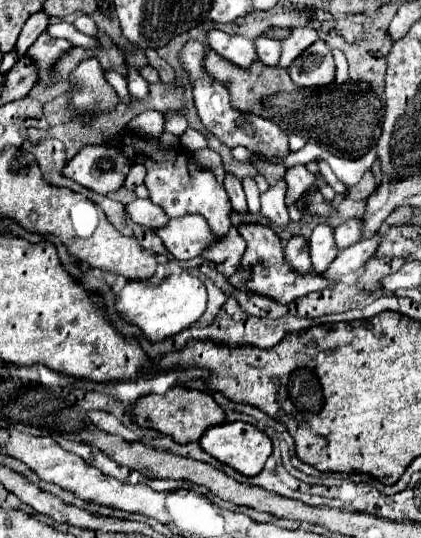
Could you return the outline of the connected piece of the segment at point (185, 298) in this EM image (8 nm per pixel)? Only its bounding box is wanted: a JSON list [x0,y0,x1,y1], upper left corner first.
[116,272,206,342]

